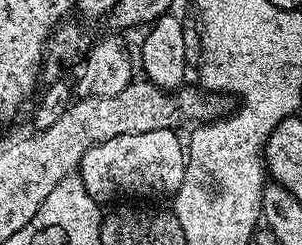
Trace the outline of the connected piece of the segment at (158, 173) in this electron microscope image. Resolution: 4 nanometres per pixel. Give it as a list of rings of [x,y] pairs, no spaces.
[[[172,128],[147,130],[147,134],[119,134],[91,146],[81,159],[79,175],[87,194],[104,202],[112,196],[166,196],[179,190],[187,159],[183,140]]]

